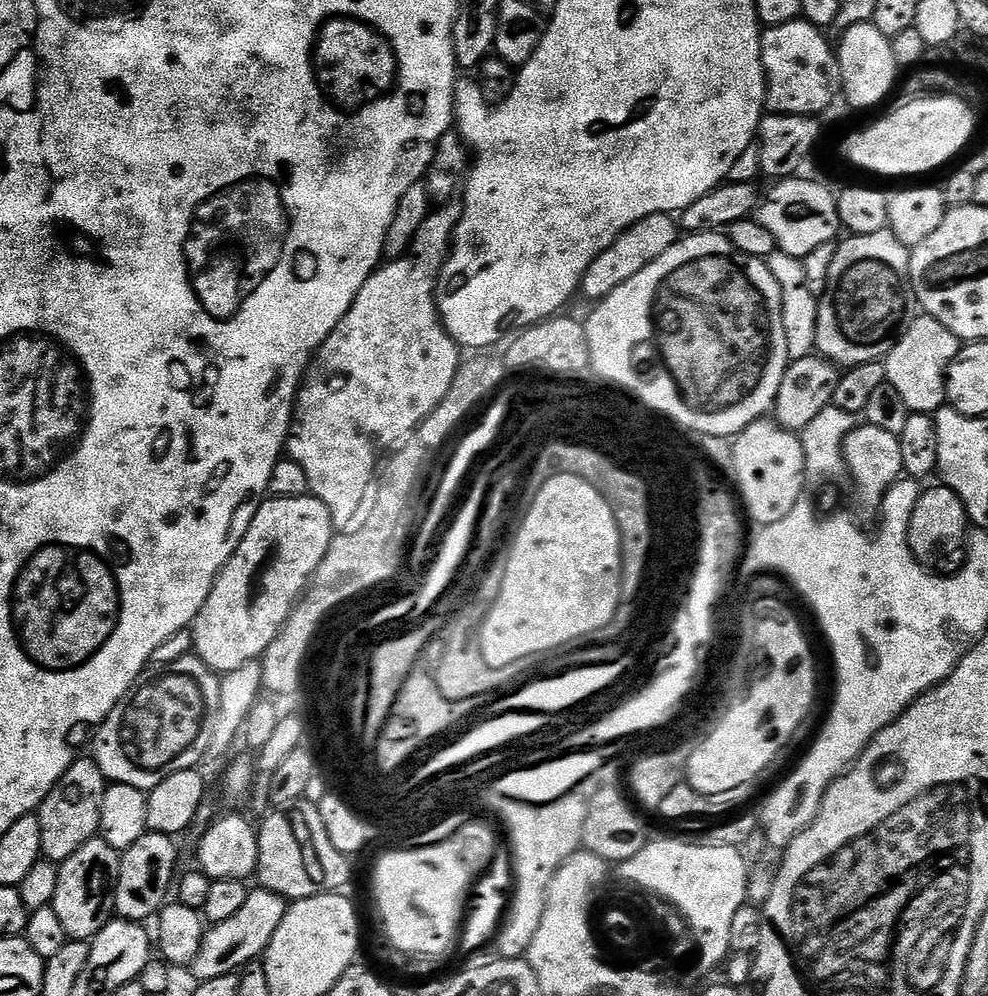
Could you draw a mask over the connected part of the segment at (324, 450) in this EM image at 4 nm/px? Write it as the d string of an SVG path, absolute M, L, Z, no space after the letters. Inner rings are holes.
M440 206L435 210L429 212L428 217L426 218L426 222L422 222L422 230L418 230L418 234L414 234L414 242L408 247L408 252L406 254L402 254L396 260L390 260L384 263L381 263L380 267L376 269L375 272L370 274L370 278L366 278L366 282L362 286L362 290L358 290L358 298L354 298L354 302L352 303L352 309L349 310L348 313L342 318L342 322L338 322L338 326L334 326L334 330L332 333L328 335L326 338L326 342L322 342L322 346L319 350L316 351L315 356L312 357L312 363L308 365L308 369L304 372L304 379L300 382L300 391L296 394L296 402L292 410L292 425L288 427L288 443L286 445L286 456L287 459L293 460L294 462L298 462L298 466L302 466L302 470L306 473L306 478L310 482L310 493L311 495L316 496L318 499L324 503L326 506L326 510L330 510L330 518L332 519L333 529L337 533L340 534L354 534L364 525L364 517L368 515L370 511L370 497L374 492L374 485L377 483L378 477L378 464L376 466L376 459L379 458L380 452L384 452L387 448L389 450L395 449L397 446L404 444L404 442L408 439L409 436L412 435L416 429L424 423L425 418L436 409L442 402L442 398L446 398L446 394L450 390L450 386L454 382L454 378L456 377L456 371L460 369L462 363L462 355L460 356L460 352L462 353L461 345L457 344L455 340L453 340L452 335L450 335L447 330L444 329L444 322L440 318L440 310L438 307L438 285L442 280L442 273L444 271L444 262L448 259L448 254L452 250L452 235L456 232L456 223L460 221L460 208L456 206Z

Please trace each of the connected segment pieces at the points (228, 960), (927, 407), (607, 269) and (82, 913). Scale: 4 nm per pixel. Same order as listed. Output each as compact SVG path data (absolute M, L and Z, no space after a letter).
M262 887L249 891L246 903L238 910L238 914L226 918L226 922L211 925L205 931L202 946L190 965L190 971L196 975L195 979L209 980L222 978L231 972L239 973L244 965L263 957L270 938L274 938L274 930L278 930L282 918L287 913L288 904L278 894L267 892Z
M917 315L902 338L888 351L883 361L887 383L898 390L902 402L906 402L909 413L927 412L935 414L937 410L945 407L944 379L948 376L948 368L956 361L960 353L962 342L942 322L933 316Z
M667 212L650 214L650 218L634 222L634 226L618 234L618 238L614 238L614 242L610 242L610 246L606 246L606 250L602 250L594 262L590 262L586 274L580 279L579 291L582 296L584 292L585 298L591 302L605 300L614 290L618 290L618 286L630 282L634 274L642 274L650 262L662 258L662 254L666 254L666 250L670 250L670 246L674 246L681 236L682 229L677 217Z
M93 838L85 842L70 859L59 865L58 890L54 894L50 907L58 914L62 927L66 929L66 934L71 939L91 941L92 937L97 936L108 925L109 920L113 919L116 911L116 879L120 873L120 858L121 853L106 846L104 840Z

